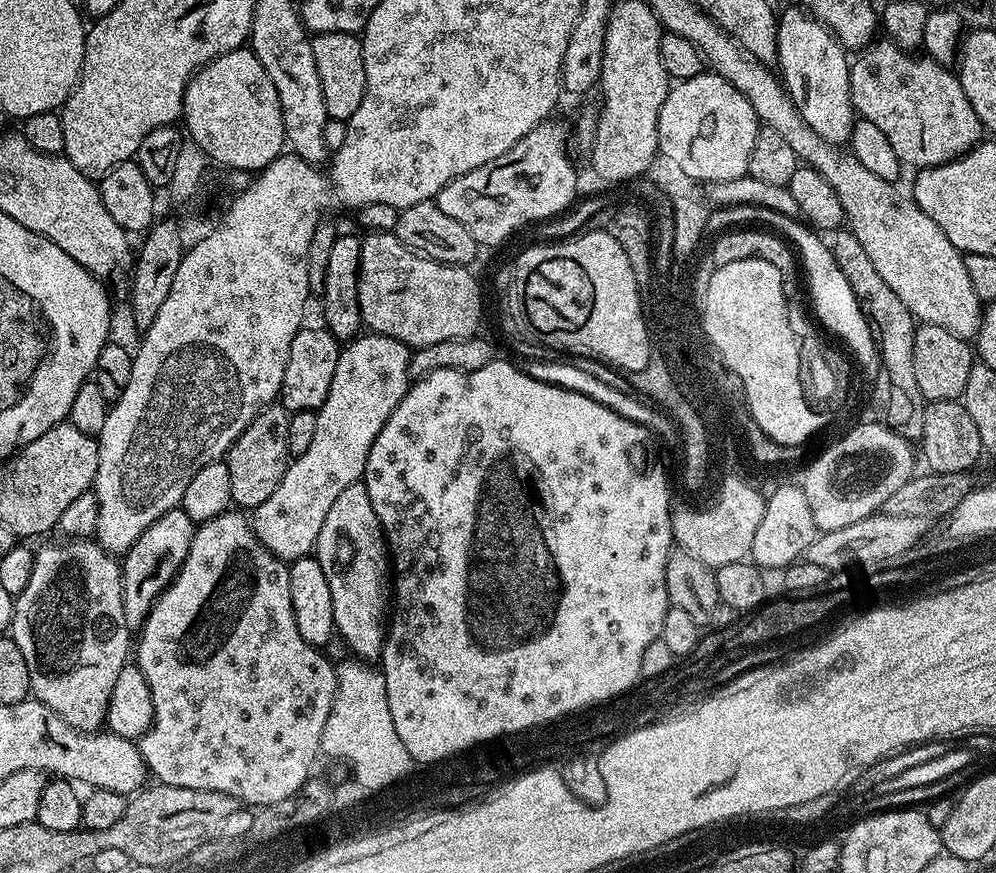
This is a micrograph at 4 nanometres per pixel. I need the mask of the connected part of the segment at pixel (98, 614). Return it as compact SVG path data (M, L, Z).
M64 538L61 541L61 544L35 549L30 586L15 597L12 606L10 635L26 657L31 695L50 706L50 710L54 710L54 714L61 716L71 728L79 728L81 732L99 732L108 718L114 682L118 682L122 666L130 660L130 630L126 626L126 610L122 606L122 564L95 539Z

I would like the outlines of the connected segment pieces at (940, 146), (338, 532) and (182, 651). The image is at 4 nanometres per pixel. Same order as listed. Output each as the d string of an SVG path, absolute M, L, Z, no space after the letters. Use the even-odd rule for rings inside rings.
M887 38L873 40L857 56L860 57L857 60L855 57L850 64L852 107L859 119L874 122L874 126L882 130L882 135L890 141L894 154L898 154L901 165L913 164L913 169L916 170L933 168L965 156L974 145L980 143L980 119L978 114L974 114L974 106L970 106L970 98L966 98L966 90L962 90L960 77L955 71L934 62L929 56L899 48L893 40Z
M364 483L346 486L346 490L338 494L326 514L326 522L322 522L322 530L318 530L314 555L318 566L322 566L322 574L326 574L326 586L330 586L335 635L343 638L353 657L365 662L379 661L384 651L386 617L390 612L390 557L388 541L378 522L378 514L374 514L374 506L370 506L370 494Z
M229 510L222 513L218 518L207 520L205 524L199 525L193 531L192 541L190 542L190 550L186 562L181 566L180 572L176 575L170 587L162 593L156 600L155 606L150 610L150 614L146 618L146 622L138 630L140 641L134 644L134 663L142 670L142 674L146 678L146 686L150 686L150 694L154 702L154 718L152 725L148 727L145 736L141 736L138 743L140 745L140 753L146 762L149 773L159 783L169 784L170 786L182 786L190 790L214 790L222 794L230 794L233 798L244 806L263 806L272 803L282 802L290 799L295 795L309 777L313 775L312 763L315 762L316 756L321 755L320 739L322 738L323 726L326 725L327 718L330 717L332 703L335 700L336 692L336 670L333 661L329 660L323 651L317 645L306 642L306 638L302 638L302 634L298 634L298 622L294 622L292 599L290 598L290 574L288 573L288 564L283 560L279 560L276 555L266 550L266 546L262 546L262 542L257 538L251 530L250 520L243 511Z

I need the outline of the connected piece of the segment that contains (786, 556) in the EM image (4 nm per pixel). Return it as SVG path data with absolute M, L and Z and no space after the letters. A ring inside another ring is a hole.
M784 484L771 497L764 501L762 522L754 530L754 546L750 553L751 563L761 570L777 568L783 570L789 564L795 564L805 555L807 548L815 542L818 529L814 514L810 514L810 502L806 502L803 487Z

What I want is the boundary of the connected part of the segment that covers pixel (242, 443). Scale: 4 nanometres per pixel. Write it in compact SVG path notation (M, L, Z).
M273 402L260 412L242 430L242 434L230 446L226 463L230 470L230 490L232 502L237 509L251 510L262 506L274 490L278 490L278 482L286 474L290 457L286 437L290 431L290 414L278 402Z

